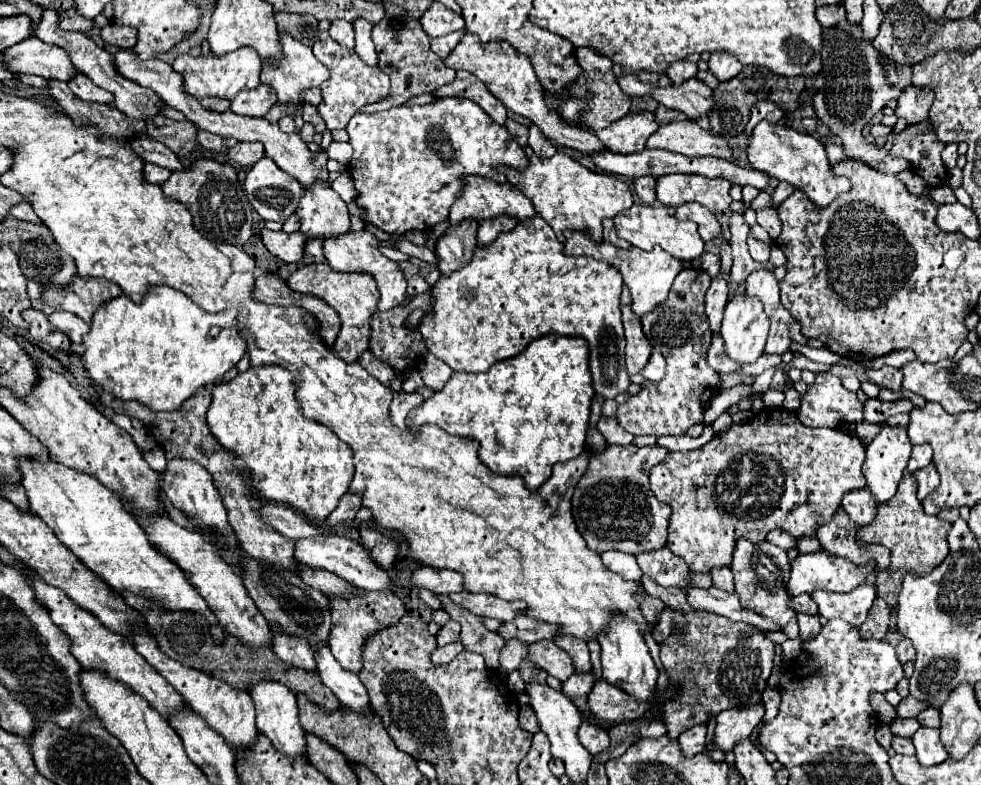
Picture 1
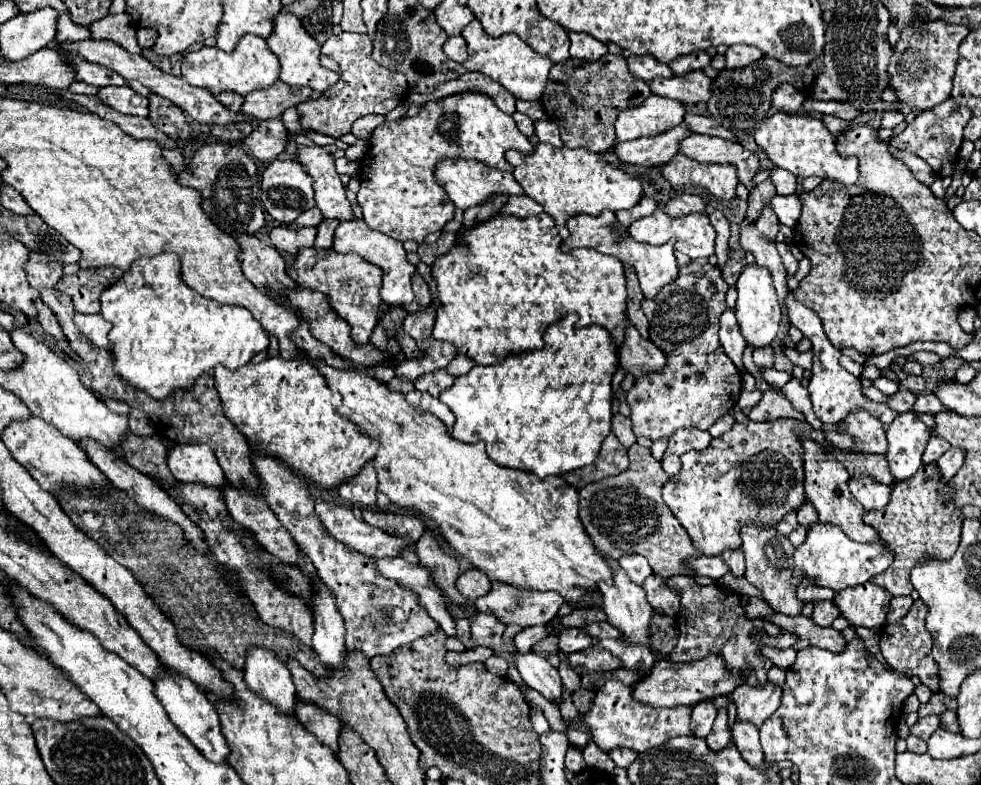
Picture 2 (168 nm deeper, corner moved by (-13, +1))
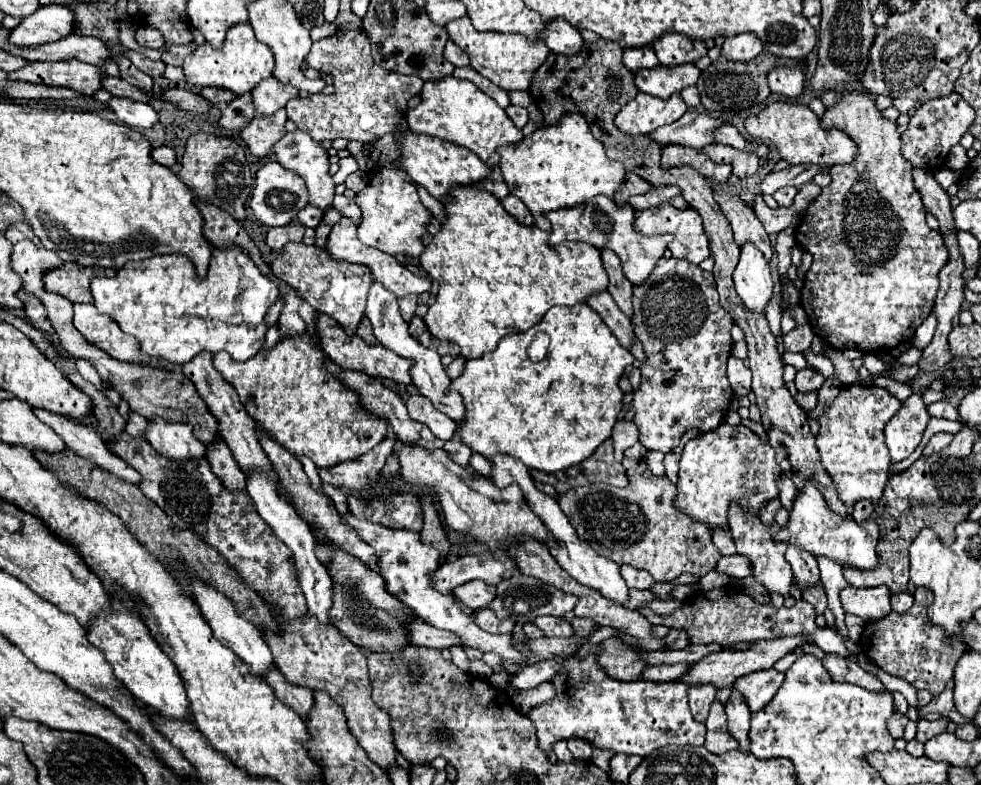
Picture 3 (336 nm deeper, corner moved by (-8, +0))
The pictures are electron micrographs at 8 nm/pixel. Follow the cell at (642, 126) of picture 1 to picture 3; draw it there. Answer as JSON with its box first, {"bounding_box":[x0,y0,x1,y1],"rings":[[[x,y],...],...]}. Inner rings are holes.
{"bounding_box":[615,92,687,136],"rings":[[[639,92],[615,118],[615,126],[631,136],[651,134],[659,126],[679,120],[687,112],[687,104],[681,94],[671,94],[671,98],[661,100]]]}

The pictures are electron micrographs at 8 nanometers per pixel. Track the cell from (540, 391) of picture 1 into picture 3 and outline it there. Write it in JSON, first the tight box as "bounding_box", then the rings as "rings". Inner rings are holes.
{"bounding_box":[451,302,633,472],"rings":[[[585,302],[573,308],[555,306],[533,330],[509,334],[495,352],[467,360],[463,374],[451,380],[467,406],[467,420],[459,426],[461,440],[485,458],[501,452],[533,470],[559,472],[581,464],[611,436],[625,396],[619,380],[633,360]],[[541,330],[551,336],[551,344],[541,362],[531,362],[527,348]]]}

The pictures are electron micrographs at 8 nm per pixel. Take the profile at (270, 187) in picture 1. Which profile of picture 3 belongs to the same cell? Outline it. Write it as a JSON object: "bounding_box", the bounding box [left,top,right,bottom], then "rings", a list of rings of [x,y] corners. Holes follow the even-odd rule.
{"bounding_box":[251,162,309,226],"rings":[[[267,162],[259,172],[255,174],[255,190],[251,196],[251,210],[259,222],[265,226],[285,226],[297,218],[297,212],[307,206],[309,194],[305,188],[305,182],[295,176],[293,172],[285,170],[279,162]]]}

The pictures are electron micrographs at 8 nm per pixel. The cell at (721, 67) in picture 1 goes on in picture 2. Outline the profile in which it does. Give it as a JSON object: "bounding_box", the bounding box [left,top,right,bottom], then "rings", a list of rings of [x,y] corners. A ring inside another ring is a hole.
{"bounding_box":[724,45,762,69],"rings":[[[732,45],[726,49],[724,59],[726,59],[726,69],[742,69],[752,65],[762,57],[762,51],[750,45]]]}

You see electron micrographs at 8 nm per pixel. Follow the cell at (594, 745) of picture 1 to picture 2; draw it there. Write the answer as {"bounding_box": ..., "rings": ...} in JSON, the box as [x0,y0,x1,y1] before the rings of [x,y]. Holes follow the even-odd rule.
{"bounding_box":[608,747,636,767],"rings":[[[622,747],[622,749],[612,749],[608,755],[610,755],[610,759],[612,759],[618,767],[628,767],[628,765],[636,759],[636,751],[626,749],[626,747]]]}

